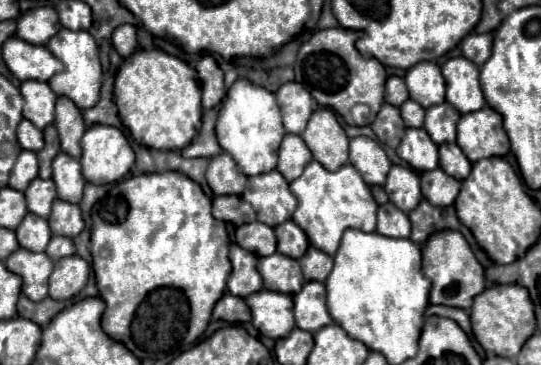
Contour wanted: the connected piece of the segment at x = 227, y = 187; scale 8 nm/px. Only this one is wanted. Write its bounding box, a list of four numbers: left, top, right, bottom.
[207,152,247,196]

